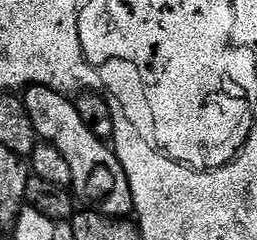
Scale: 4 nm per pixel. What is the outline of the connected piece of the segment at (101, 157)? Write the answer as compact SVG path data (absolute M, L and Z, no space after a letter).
M30 87L24 92L23 102L31 117L31 125L35 125L38 140L51 143L63 157L67 157L67 165L71 165L71 191L78 200L86 199L99 214L129 217L133 210L133 187L123 173L123 165L117 160L117 152L108 142L95 137L87 125L83 125L83 117L79 117L76 102L59 91L46 87Z

